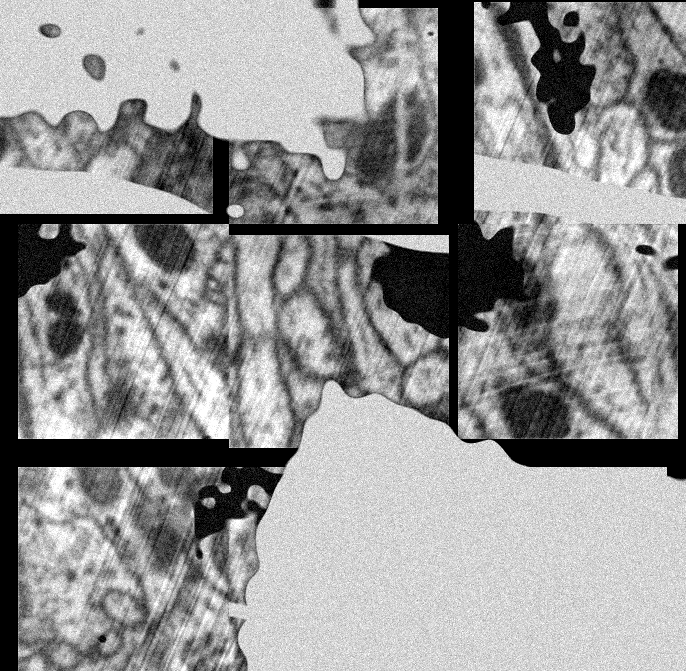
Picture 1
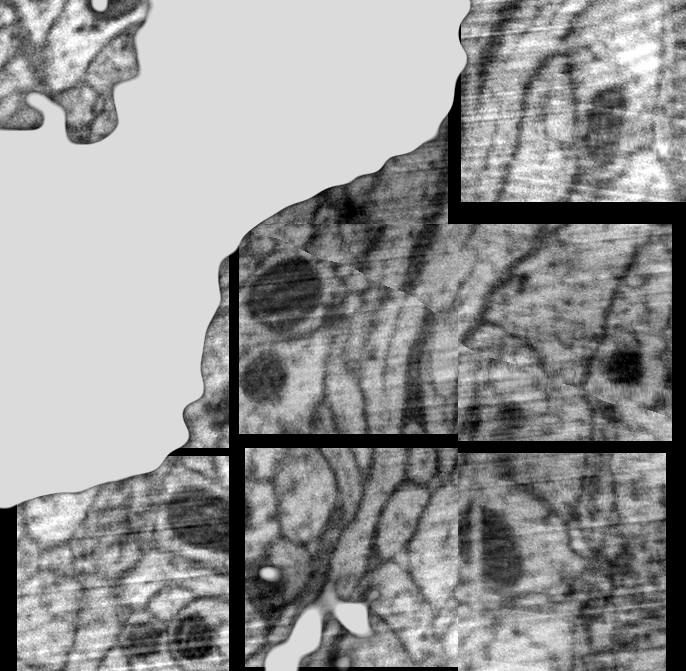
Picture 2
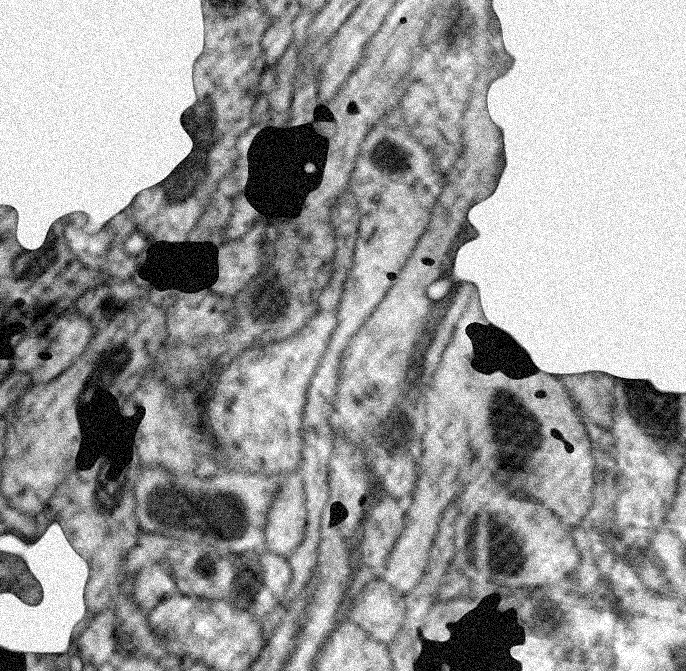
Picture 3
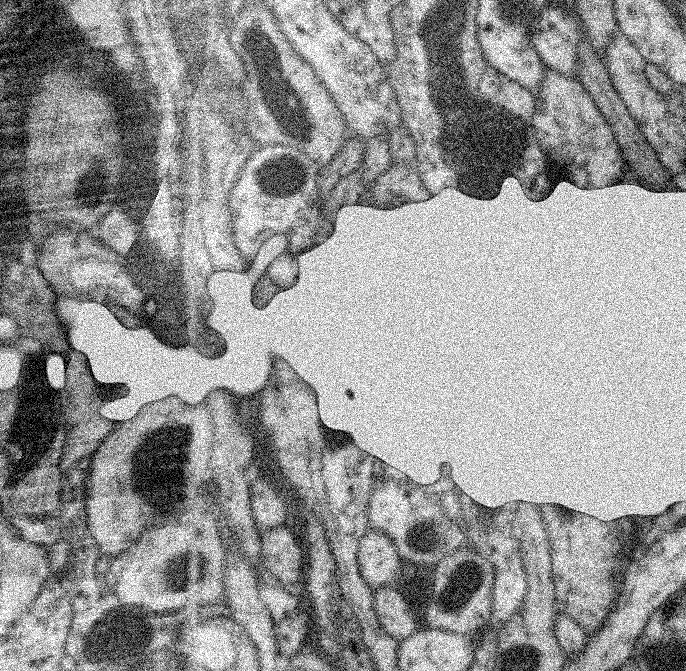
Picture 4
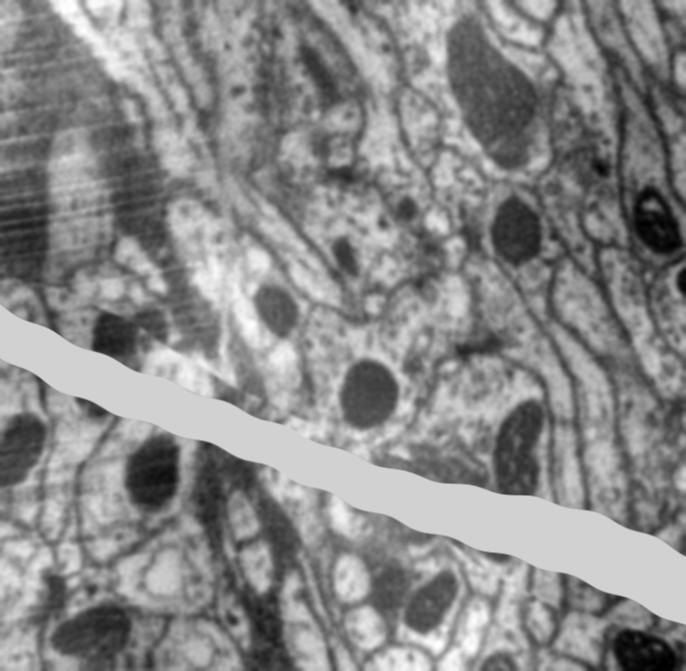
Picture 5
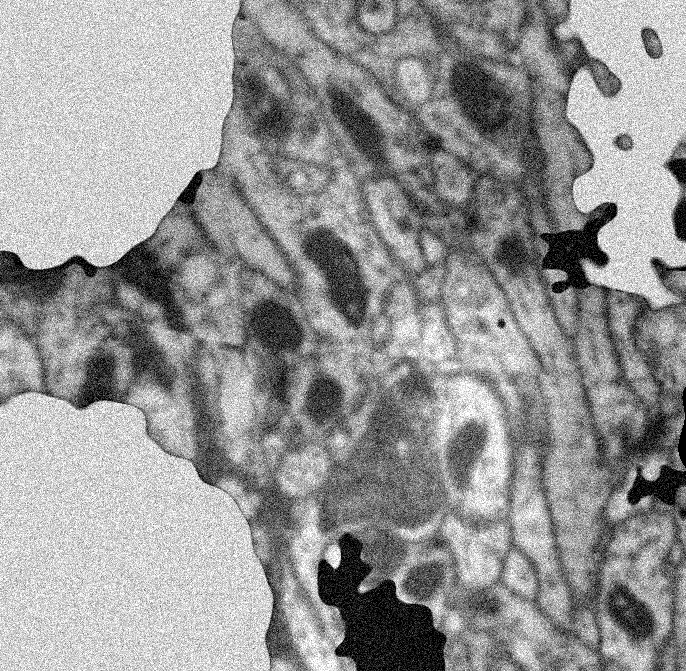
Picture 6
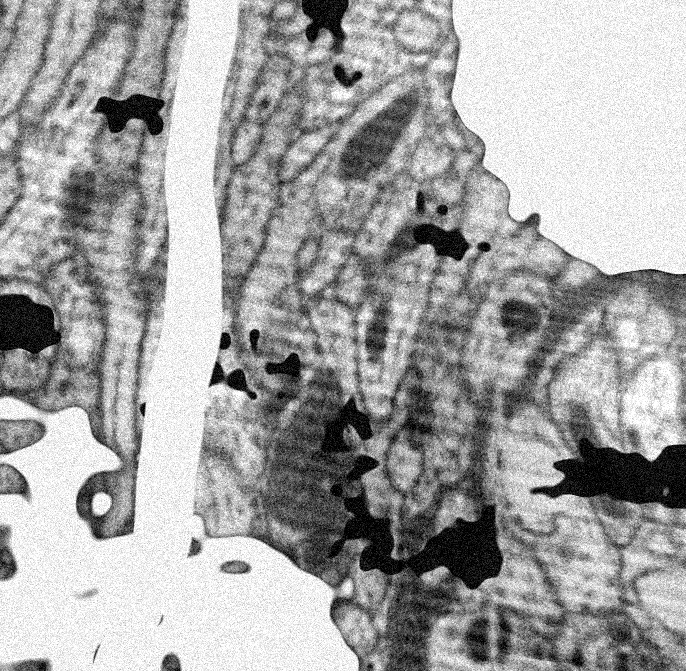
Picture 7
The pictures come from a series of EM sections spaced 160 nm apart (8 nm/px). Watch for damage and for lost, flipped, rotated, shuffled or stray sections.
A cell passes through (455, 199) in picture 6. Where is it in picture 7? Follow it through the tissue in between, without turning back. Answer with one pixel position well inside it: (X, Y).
(303, 151)

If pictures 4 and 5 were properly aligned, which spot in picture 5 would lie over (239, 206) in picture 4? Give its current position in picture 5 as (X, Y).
(270, 172)

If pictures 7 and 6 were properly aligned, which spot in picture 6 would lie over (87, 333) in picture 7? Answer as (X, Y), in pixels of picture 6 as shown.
(598, 340)

